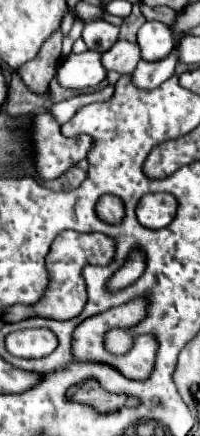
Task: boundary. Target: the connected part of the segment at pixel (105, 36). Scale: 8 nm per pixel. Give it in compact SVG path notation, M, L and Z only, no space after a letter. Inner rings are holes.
M91 21L83 29L83 41L87 43L87 49L105 53L113 47L113 43L119 39L119 27L107 23L107 21Z

